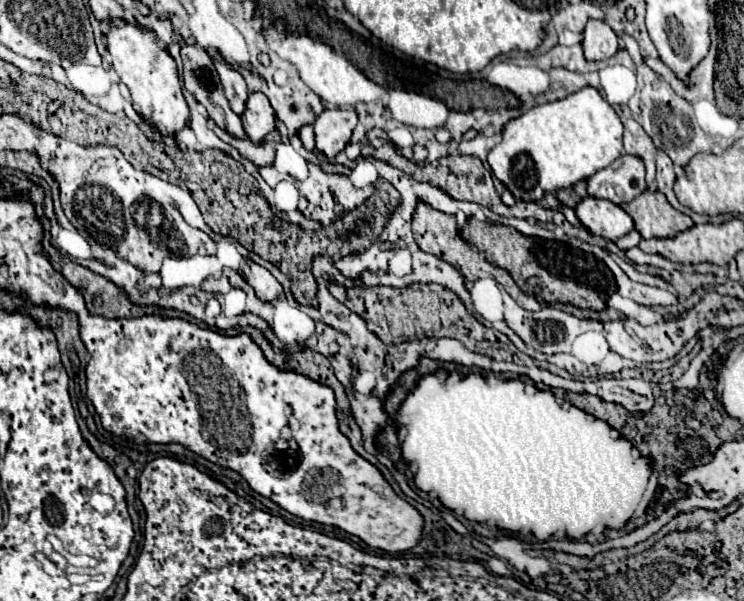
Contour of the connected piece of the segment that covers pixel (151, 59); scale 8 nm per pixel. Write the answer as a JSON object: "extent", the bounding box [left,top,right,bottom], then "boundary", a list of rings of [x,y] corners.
{"extent":[107,19,189,135],"boundary":[[[109,19],[107,51],[113,57],[113,69],[119,79],[129,87],[133,107],[141,117],[151,117],[153,125],[161,135],[173,135],[175,131],[185,127],[189,119],[189,107],[181,93],[181,83],[177,77],[177,65],[171,53],[157,41],[155,33],[149,27],[139,23],[127,23],[125,19]]]}

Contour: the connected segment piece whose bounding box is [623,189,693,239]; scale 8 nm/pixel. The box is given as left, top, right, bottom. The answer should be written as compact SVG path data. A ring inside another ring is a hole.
M643 191L631 203L623 205L623 211L631 215L643 239L675 237L679 231L693 227L691 217L671 207L661 191Z

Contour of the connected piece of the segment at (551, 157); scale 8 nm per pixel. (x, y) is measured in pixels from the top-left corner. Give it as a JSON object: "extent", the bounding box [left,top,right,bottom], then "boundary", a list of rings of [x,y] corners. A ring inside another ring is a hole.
{"extent":[489,87,623,201],"boundary":[[[583,87],[577,93],[567,95],[565,99],[535,105],[523,115],[507,121],[503,127],[501,143],[489,151],[489,167],[495,177],[509,187],[515,199],[539,201],[545,191],[571,187],[579,179],[589,179],[595,171],[611,165],[623,153],[621,135],[623,123],[615,109],[603,99],[603,95],[595,87]]]}

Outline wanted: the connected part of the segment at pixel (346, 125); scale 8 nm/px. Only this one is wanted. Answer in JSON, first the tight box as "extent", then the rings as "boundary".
{"extent":[315,109,355,159],"boundary":[[[325,109],[315,119],[315,147],[333,159],[349,143],[355,125],[355,109]]]}

